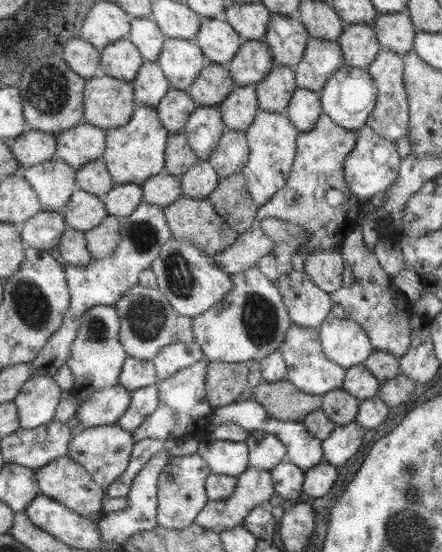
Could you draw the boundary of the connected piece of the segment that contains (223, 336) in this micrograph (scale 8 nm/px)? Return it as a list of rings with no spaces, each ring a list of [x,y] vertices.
[[[253,266],[245,272],[232,274],[234,288],[226,294],[226,297],[218,302],[218,305],[207,310],[207,313],[199,315],[194,319],[194,333],[196,341],[200,344],[203,352],[207,355],[208,361],[237,362],[259,360],[273,353],[282,344],[286,330],[290,328],[291,322],[287,315],[287,310],[282,304],[280,294],[275,283]]]

